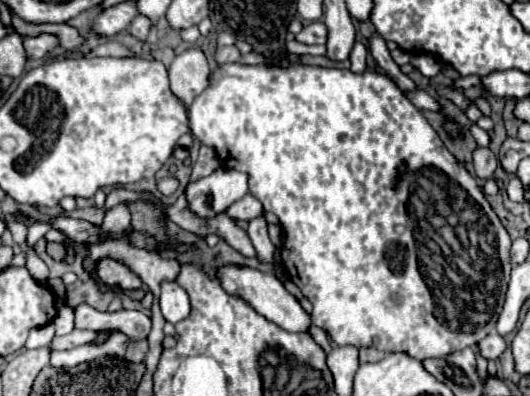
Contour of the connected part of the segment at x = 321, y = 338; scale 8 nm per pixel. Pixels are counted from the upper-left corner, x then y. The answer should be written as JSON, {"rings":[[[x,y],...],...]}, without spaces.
{"rings":[[[312,325],[312,337],[314,337],[314,341],[316,341],[326,353],[332,351],[332,347],[330,347],[330,339],[328,339],[328,333],[324,333],[324,329]]]}

